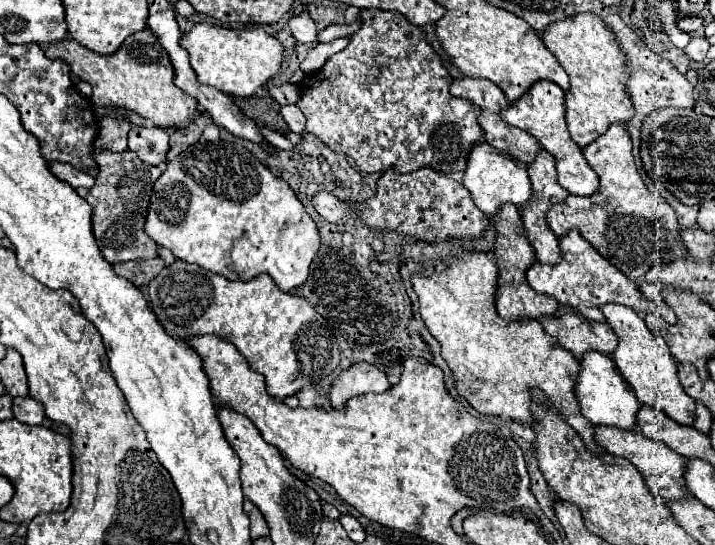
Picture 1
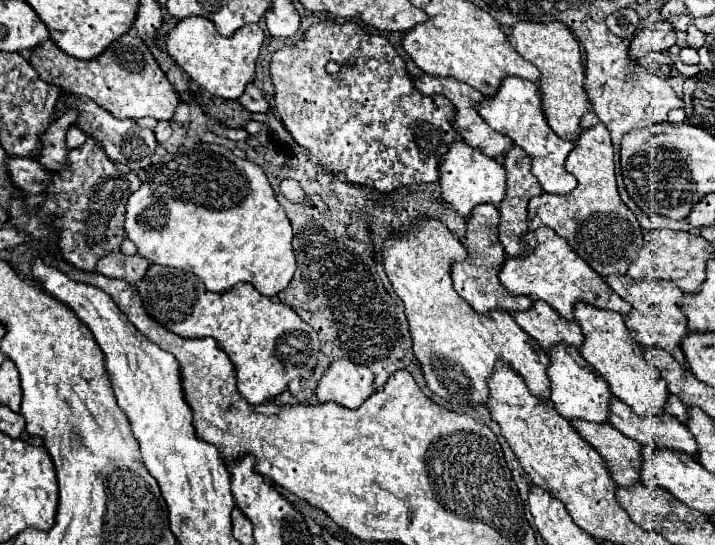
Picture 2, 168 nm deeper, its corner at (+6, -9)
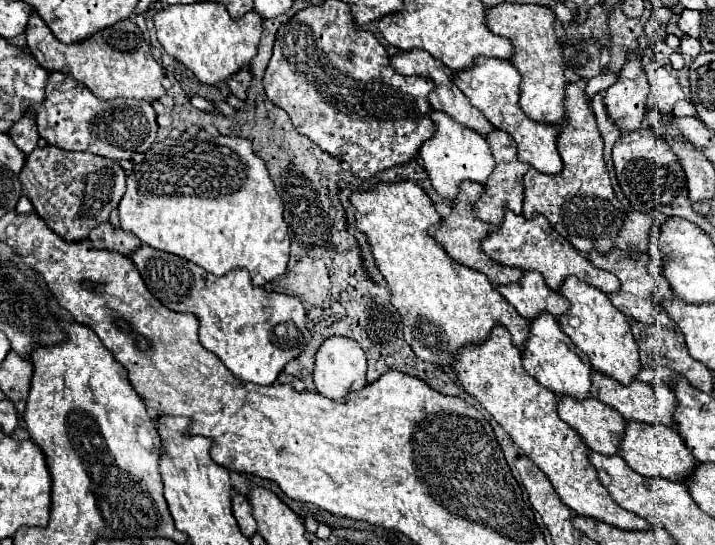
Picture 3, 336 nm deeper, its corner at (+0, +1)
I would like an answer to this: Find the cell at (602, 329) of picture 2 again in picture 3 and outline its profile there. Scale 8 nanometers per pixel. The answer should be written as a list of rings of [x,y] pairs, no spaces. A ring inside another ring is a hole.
[[[574,276],[564,280],[560,294],[570,302],[570,308],[564,312],[564,316],[558,318],[562,332],[576,344],[576,348],[580,348],[590,358],[594,370],[622,384],[630,384],[636,378],[636,374],[642,370],[642,366],[638,358],[638,346],[634,342],[626,316],[610,304],[608,296],[602,290]]]

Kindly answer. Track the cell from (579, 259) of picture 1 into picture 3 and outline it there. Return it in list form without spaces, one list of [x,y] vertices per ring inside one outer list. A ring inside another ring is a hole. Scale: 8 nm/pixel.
[[[506,210],[506,218],[500,226],[492,226],[488,236],[482,240],[482,250],[496,262],[504,264],[504,266],[516,266],[520,270],[536,270],[544,276],[546,284],[552,290],[560,290],[560,284],[564,278],[568,276],[576,276],[582,282],[612,294],[618,290],[618,280],[614,274],[604,272],[596,266],[590,264],[590,260],[572,248],[572,244],[568,244],[568,240],[564,240],[542,214],[534,214],[530,220],[526,220],[520,214],[514,214],[510,210]]]

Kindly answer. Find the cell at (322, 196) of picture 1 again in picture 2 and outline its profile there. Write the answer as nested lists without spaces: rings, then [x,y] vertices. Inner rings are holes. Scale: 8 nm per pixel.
[[[286,178],[286,180],[282,180],[282,184],[280,184],[280,192],[292,202],[292,204],[306,204],[308,200],[306,200],[306,192],[302,190],[302,186],[296,182],[296,180],[292,180],[292,178]]]

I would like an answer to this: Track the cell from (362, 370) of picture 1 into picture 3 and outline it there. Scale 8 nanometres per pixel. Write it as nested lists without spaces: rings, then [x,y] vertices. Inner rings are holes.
[[[330,336],[320,344],[318,352],[314,354],[312,378],[318,394],[332,400],[342,400],[346,394],[362,390],[366,386],[366,354],[354,340]]]

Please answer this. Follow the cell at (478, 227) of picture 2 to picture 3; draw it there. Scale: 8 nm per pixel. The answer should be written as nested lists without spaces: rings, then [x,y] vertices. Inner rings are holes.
[[[474,182],[462,184],[462,192],[458,192],[458,200],[452,202],[454,204],[452,206],[452,214],[448,218],[442,218],[438,226],[430,226],[428,232],[430,232],[430,236],[434,240],[438,240],[444,246],[444,250],[448,252],[448,256],[452,260],[456,260],[456,262],[460,262],[464,266],[470,266],[472,270],[478,270],[478,272],[486,274],[492,284],[500,286],[500,284],[508,284],[508,282],[518,282],[522,278],[522,270],[510,268],[510,266],[504,266],[504,264],[498,264],[498,262],[490,260],[480,248],[480,240],[488,234],[488,228],[490,228],[486,222],[478,220],[474,216],[474,212],[472,212],[474,210],[474,202],[482,196],[482,190],[484,190],[482,184],[474,184]]]

